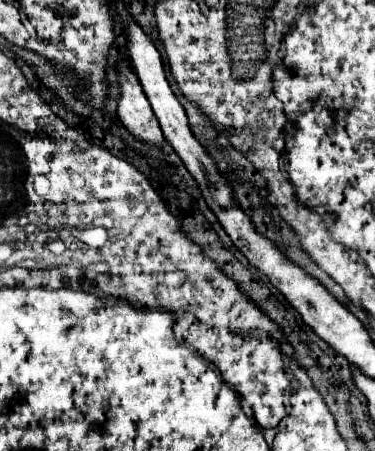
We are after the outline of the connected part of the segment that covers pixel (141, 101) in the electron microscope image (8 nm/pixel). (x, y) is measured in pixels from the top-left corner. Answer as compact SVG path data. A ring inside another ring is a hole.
M119 62L119 82L119 120L135 138L161 148L165 142L163 132L159 130L159 122L147 102L147 96L143 94L143 88L139 86L139 78L135 78L135 72L129 68L129 64Z

